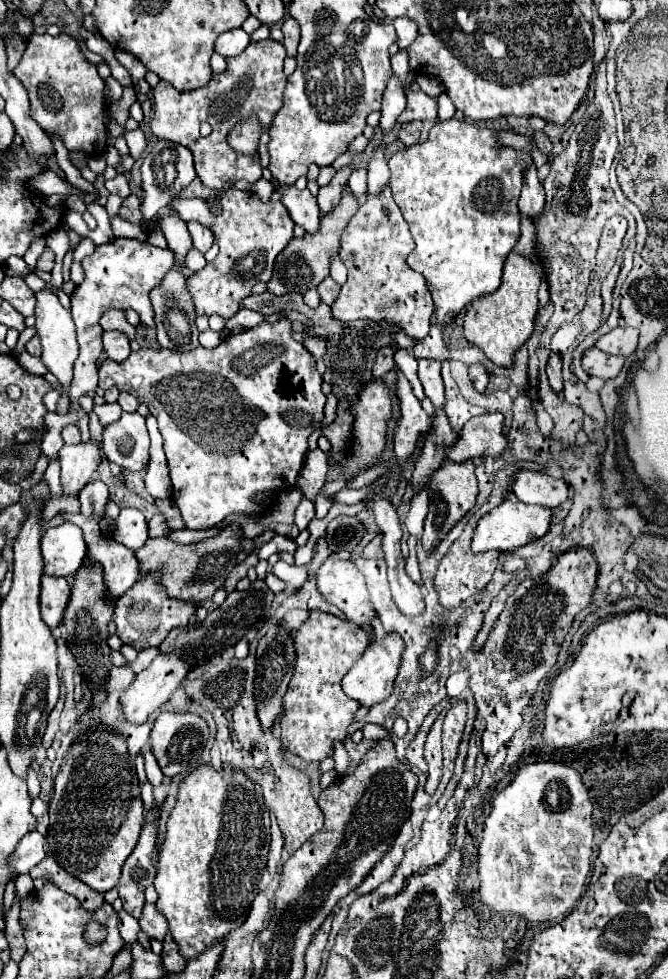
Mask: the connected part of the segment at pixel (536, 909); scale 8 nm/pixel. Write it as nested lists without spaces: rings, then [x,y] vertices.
[[[553,760],[523,766],[517,778],[497,794],[483,826],[483,840],[479,844],[481,900],[497,912],[517,914],[531,922],[559,920],[569,914],[581,898],[589,874],[589,858],[593,852],[591,810],[587,788],[573,768]]]

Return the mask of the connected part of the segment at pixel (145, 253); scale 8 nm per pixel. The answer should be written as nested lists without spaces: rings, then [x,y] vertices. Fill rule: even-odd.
[[[113,238],[111,242],[97,246],[93,254],[83,258],[85,280],[79,284],[71,296],[71,314],[77,326],[77,344],[79,358],[75,360],[75,376],[69,384],[69,400],[77,402],[79,396],[93,392],[97,388],[97,358],[103,350],[101,344],[101,326],[99,318],[109,308],[129,310],[133,308],[145,326],[153,326],[153,308],[149,302],[149,290],[161,282],[161,278],[173,266],[173,252],[157,248],[149,242],[133,240],[133,238]]]

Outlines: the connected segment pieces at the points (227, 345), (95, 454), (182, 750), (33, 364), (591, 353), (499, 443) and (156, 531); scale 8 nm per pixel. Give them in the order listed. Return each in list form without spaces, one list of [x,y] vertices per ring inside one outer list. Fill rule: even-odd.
[[[287,318],[275,324],[261,322],[255,328],[227,336],[211,350],[203,346],[191,352],[139,348],[119,364],[105,360],[99,366],[99,388],[117,386],[133,394],[157,418],[173,482],[171,498],[181,512],[185,528],[209,530],[223,516],[231,514],[249,514],[261,520],[269,514],[277,494],[289,488],[285,482],[297,482],[307,454],[307,438],[323,422],[325,394],[321,392],[323,378],[315,368],[315,358],[293,338],[291,326]],[[255,496],[265,496],[265,500],[257,504]]]
[[[91,438],[77,446],[63,446],[59,450],[59,462],[63,494],[77,494],[87,482],[91,482],[93,472],[103,462],[101,444]]]
[[[161,712],[151,730],[151,750],[157,758],[157,764],[165,776],[177,776],[181,772],[193,770],[199,764],[203,742],[207,740],[209,728],[203,718],[195,714],[177,714],[177,712]]]
[[[23,350],[17,358],[21,362],[21,366],[27,370],[27,372],[33,372],[33,374],[39,374],[39,376],[45,376],[49,370],[47,366],[41,362],[41,358],[35,358],[35,356],[29,356],[27,350]]]
[[[591,348],[583,354],[581,366],[587,374],[591,374],[591,376],[595,374],[595,376],[609,380],[609,378],[615,378],[621,372],[623,362],[625,362],[623,356],[607,356],[607,354],[599,352],[597,348]]]
[[[485,412],[471,418],[463,426],[459,440],[447,450],[447,456],[455,462],[479,460],[485,456],[499,458],[509,448],[503,426],[501,412]]]
[[[155,514],[149,520],[149,536],[151,538],[159,538],[159,536],[167,536],[167,534],[169,534],[169,528],[165,524],[165,518],[161,514]]]

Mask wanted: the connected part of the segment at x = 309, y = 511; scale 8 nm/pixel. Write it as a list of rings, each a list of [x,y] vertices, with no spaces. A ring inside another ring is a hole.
[[[303,498],[301,504],[299,504],[299,508],[297,508],[297,512],[295,512],[295,526],[297,526],[299,530],[305,530],[307,524],[309,524],[313,518],[315,518],[315,506],[313,506],[313,502],[307,500],[307,498]]]

